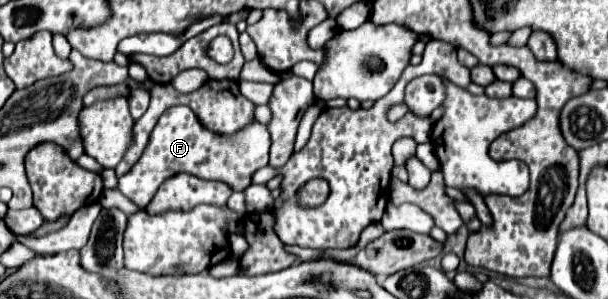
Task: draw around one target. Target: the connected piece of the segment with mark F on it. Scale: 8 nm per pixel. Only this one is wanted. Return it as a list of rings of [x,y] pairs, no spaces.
[[[173,106],[163,112],[149,138],[149,144],[139,162],[119,178],[119,190],[137,206],[145,208],[155,196],[163,180],[187,172],[203,180],[225,182],[233,192],[241,192],[251,186],[255,170],[269,162],[269,132],[263,124],[247,124],[231,136],[221,136],[207,130],[189,106]]]

